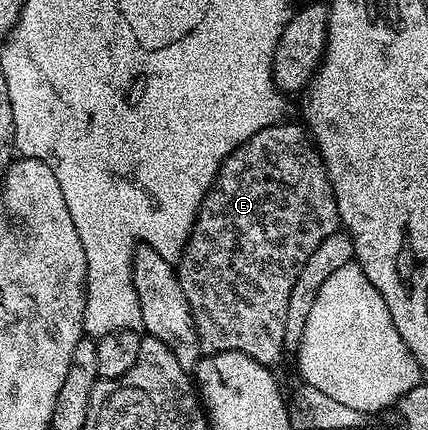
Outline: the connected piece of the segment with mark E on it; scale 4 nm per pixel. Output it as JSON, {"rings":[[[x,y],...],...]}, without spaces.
{"rings":[[[278,123],[251,135],[251,139],[247,139],[235,152],[227,155],[227,159],[221,165],[213,185],[205,192],[205,198],[201,204],[201,209],[197,212],[193,230],[189,232],[189,237],[185,240],[185,249],[181,252],[175,265],[179,287],[183,287],[183,295],[187,295],[187,303],[193,316],[193,326],[197,329],[197,340],[202,350],[208,351],[210,354],[235,351],[255,359],[260,365],[266,367],[276,366],[275,363],[280,359],[281,351],[283,352],[286,348],[284,331],[286,330],[287,303],[291,296],[291,289],[299,278],[304,263],[314,254],[315,249],[319,247],[319,243],[322,243],[323,239],[327,239],[328,236],[338,232],[339,229],[333,188],[325,170],[325,162],[322,161],[321,154],[317,152],[313,138],[309,136],[309,130],[301,123],[297,123],[297,125],[285,124]]]}

